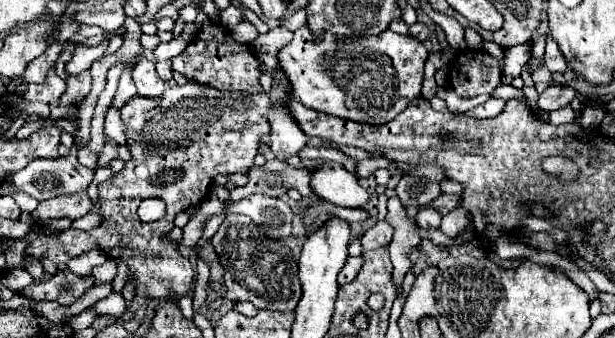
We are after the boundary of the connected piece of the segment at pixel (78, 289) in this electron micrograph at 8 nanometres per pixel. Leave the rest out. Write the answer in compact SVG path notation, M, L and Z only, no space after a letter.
M64 269L58 271L52 279L48 281L40 281L40 283L32 283L30 287L24 289L24 295L32 297L32 299L46 299L46 301L60 301L62 305L70 305L74 303L80 295L84 295L86 289L92 287L92 277L80 279L76 277L72 271Z

